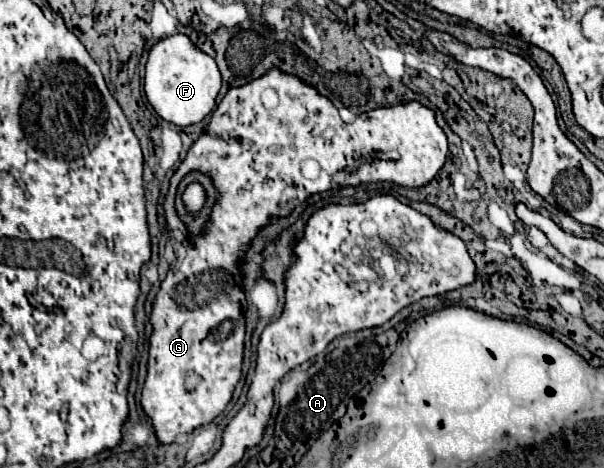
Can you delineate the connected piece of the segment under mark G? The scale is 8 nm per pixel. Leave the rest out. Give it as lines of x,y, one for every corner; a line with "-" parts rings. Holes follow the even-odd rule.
279,69
229,91
173,175
165,199
167,227
181,259
161,283
151,313
153,335
141,405
155,427
157,439
173,443
179,435
211,423
231,401
241,379
245,343
247,301
239,281
243,277
241,261
259,231
279,215
281,191
293,189
299,201
305,201
313,193
329,191
337,171
347,171
353,187
387,181
419,189
435,179
445,159
447,137
437,127
433,109
417,101
379,107
345,125
329,99
-
269,89
277,93
271,105
-
305,159
317,161
319,173
301,173
299,165
-
191,171
213,179
217,191
209,221
199,235
189,233
175,211
177,185

